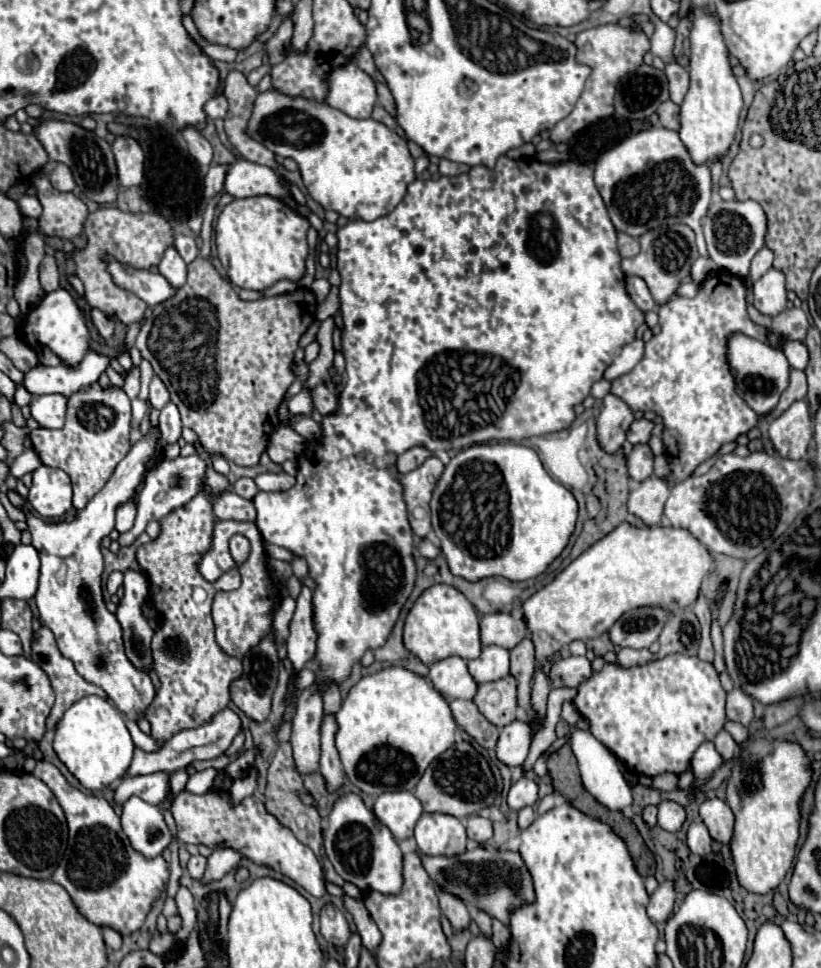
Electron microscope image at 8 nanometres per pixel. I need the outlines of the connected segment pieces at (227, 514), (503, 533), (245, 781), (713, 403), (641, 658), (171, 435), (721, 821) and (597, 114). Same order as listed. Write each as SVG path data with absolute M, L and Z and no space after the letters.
M225 490L221 496L213 498L213 514L219 520L251 520L255 522L255 508L251 500L243 500L241 496L235 496L233 492Z
M513 442L473 444L457 452L445 466L433 490L431 522L437 538L441 540L441 552L445 554L451 574L469 582L479 582L491 576L521 582L543 574L547 566L563 552L575 530L577 500L571 490L555 482L545 472L533 448Z
M251 770L249 776L245 776L245 778L241 778L241 780L235 780L233 786L229 788L229 802L231 802L231 804L237 804L237 802L241 802L243 798L251 796L251 794L255 792L255 788L257 788L255 778L257 778L257 774L255 774L255 770Z
M717 272L705 278L699 286L701 288L695 298L685 298L675 294L671 302L659 306L661 332L645 344L643 360L631 372L615 378L615 382L611 384L611 392L619 396L633 412L655 412L663 420L661 438L665 444L665 454L671 470L665 476L665 482L669 486L687 480L693 474L693 470L705 460L713 458L723 444L735 442L741 434L747 434L751 428L759 426L759 416L735 392L735 378L727 362L727 338L735 332L741 332L747 334L749 338L759 338L761 342L771 344L767 338L771 330L755 324L749 318L745 304L747 288L741 278Z
M621 648L617 654L617 664L623 668L643 666L653 660L653 654L649 650L633 650L633 648Z
M167 402L167 406L161 410L159 416L159 428L161 428L161 442L163 446L167 442L177 442L181 436L181 418L179 418L179 410L173 402Z
M719 798L705 800L699 808L699 814L705 826L709 828L711 838L729 846L733 838L733 828L735 828L735 814L727 806L727 802Z
M617 22L615 24L601 24L601 26L579 32L577 40L575 40L575 46L577 46L577 62L589 66L591 76L587 78L585 90L579 96L579 100L577 100L575 108L571 110L571 114L567 118L563 118L551 130L551 140L555 144L569 142L577 132L581 132L589 124L613 116L613 110L615 110L613 108L613 96L615 96L615 86L619 84L619 78L623 78L623 74L629 74L631 70L635 70L635 66L641 66L643 56L651 48L649 38L643 30L639 30L635 26L619 26Z

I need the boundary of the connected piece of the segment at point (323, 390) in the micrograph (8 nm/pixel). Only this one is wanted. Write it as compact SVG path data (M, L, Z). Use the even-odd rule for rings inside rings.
M319 384L315 390L313 390L313 402L315 402L315 408L327 416L327 414L335 414L335 410L339 410L339 398L335 392L331 392L327 386Z

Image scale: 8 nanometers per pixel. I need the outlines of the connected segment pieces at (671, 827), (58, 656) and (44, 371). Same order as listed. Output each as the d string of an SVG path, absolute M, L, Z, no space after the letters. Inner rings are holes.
M665 800L659 804L659 826L667 832L679 832L683 822L685 822L685 808L677 802Z
M43 626L43 628L39 628L39 632L35 632L31 660L33 660L35 664L39 664L39 666L47 672L47 676L51 678L51 686L53 686L53 690L55 690L55 704L53 704L53 710L51 710L51 714L49 714L49 718L47 718L47 728L55 726L55 724L61 720L63 712L65 712L71 704L75 704L77 700L81 700L83 696L97 694L97 696L107 698L107 694L105 694L101 688L97 688L95 684L89 684L87 680L83 680L83 678L77 674L77 670L73 668L73 662L71 662L71 660L67 660L67 658L59 652L53 632L51 632L49 628L45 628L45 626Z
M89 350L83 356L83 362L79 362L79 366L63 366L63 364L35 366L25 374L21 386L31 396L39 396L39 394L71 396L73 392L83 390L93 382L97 382L109 364L111 364L111 356Z

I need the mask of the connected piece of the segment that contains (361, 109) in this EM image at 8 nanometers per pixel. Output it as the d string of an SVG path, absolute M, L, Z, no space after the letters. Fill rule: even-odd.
M345 64L329 76L327 104L345 112L351 118L371 118L377 102L377 84L373 76L357 64Z

